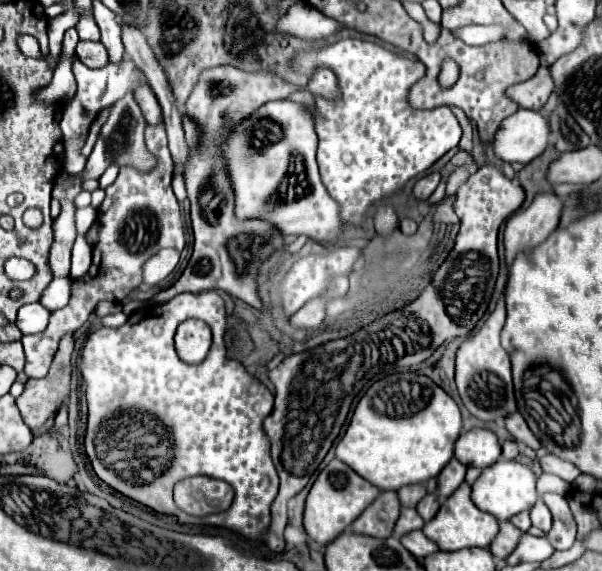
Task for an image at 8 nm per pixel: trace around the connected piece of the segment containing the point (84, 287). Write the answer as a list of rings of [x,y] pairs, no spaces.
[[[164,124],[146,126],[146,148],[150,154],[156,156],[156,166],[148,172],[140,172],[132,166],[122,166],[118,178],[112,182],[112,186],[106,188],[106,198],[98,208],[98,242],[92,248],[92,266],[88,276],[72,280],[70,302],[62,310],[52,312],[50,324],[44,332],[22,336],[26,354],[24,372],[28,378],[42,378],[48,374],[60,338],[66,332],[74,332],[76,328],[80,328],[94,312],[98,302],[124,302],[128,294],[142,284],[142,266],[150,256],[154,256],[162,248],[184,248],[180,208],[170,186],[174,162],[168,150]]]

